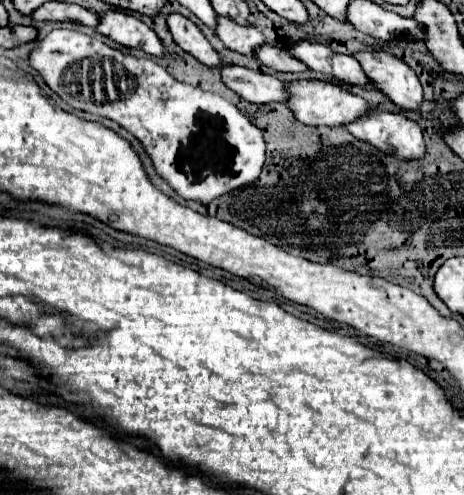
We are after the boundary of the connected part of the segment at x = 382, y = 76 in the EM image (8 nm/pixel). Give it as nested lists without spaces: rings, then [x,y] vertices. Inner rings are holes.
[[[386,51],[354,53],[366,77],[400,109],[418,109],[424,101],[416,73],[396,55]]]

